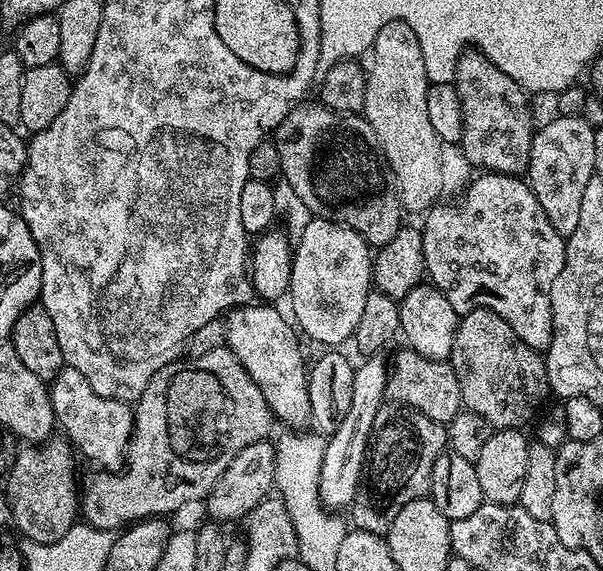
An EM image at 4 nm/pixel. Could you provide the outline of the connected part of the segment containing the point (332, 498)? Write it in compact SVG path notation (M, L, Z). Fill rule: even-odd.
M383 355L369 356L364 365L357 367L353 374L354 394L350 398L350 410L342 418L342 426L327 437L322 458L322 478L320 479L320 497L326 508L344 510L352 503L364 474L364 459L368 456L368 443L372 437L374 418L385 403L386 382L390 364Z

